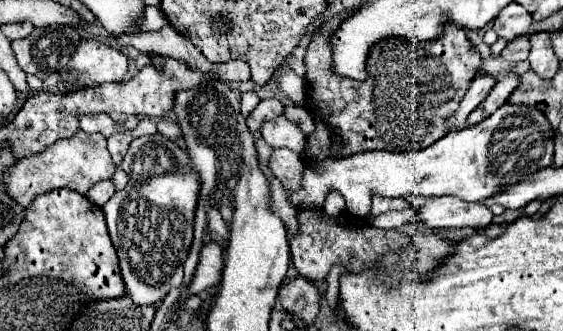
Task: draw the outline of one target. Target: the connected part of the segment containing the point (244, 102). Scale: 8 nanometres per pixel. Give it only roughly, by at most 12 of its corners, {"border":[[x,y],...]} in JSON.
{"border":[[255,92],[241,96],[241,114],[249,118],[257,100]]}

